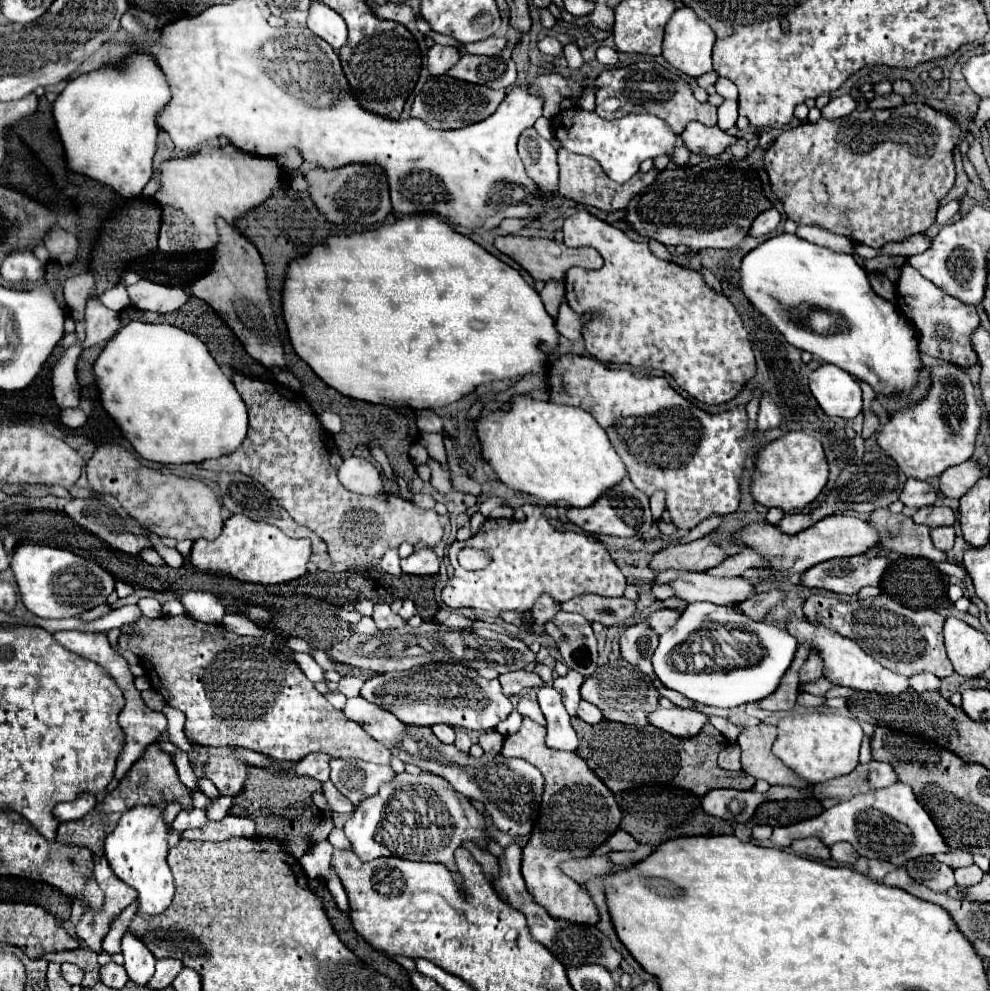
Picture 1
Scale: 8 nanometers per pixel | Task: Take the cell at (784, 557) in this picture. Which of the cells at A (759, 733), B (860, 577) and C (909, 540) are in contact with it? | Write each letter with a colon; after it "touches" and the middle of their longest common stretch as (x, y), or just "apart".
A: apart
B: touches (831, 559)
C: touches (877, 530)

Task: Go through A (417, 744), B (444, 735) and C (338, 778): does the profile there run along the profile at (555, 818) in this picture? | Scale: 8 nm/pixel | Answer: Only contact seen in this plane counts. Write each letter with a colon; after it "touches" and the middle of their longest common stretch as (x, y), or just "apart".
A: touches (542, 788)
B: apart
C: apart

